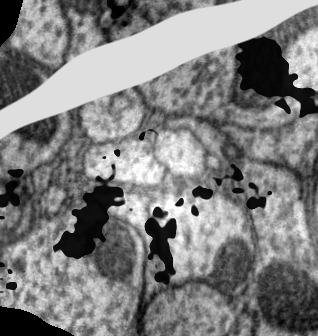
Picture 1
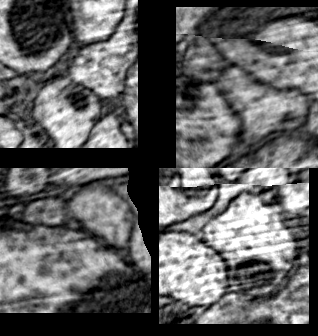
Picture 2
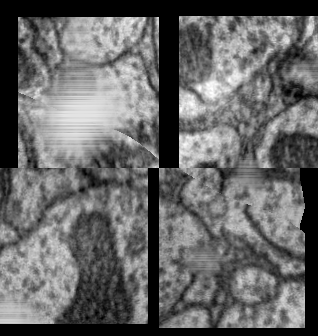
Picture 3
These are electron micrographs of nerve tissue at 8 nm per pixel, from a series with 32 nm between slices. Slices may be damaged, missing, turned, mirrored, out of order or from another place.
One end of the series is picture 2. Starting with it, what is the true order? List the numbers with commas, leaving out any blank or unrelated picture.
2, 3, 1

